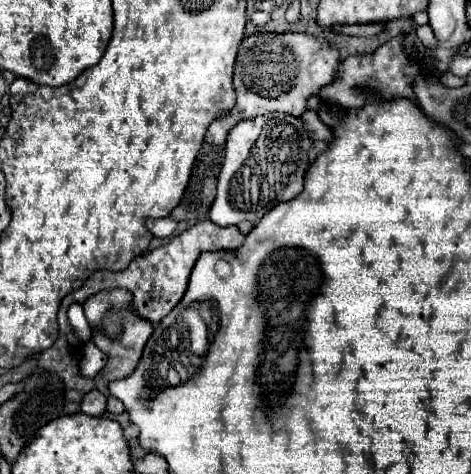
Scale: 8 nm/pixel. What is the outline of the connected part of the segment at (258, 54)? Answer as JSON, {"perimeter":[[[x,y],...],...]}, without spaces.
{"perimeter":[[[253,34],[247,36],[239,48],[235,62],[233,86],[237,92],[235,108],[223,118],[215,120],[205,140],[215,146],[223,146],[229,130],[249,116],[267,114],[271,110],[289,112],[293,116],[301,116],[305,112],[307,96],[319,94],[323,84],[331,84],[333,76],[339,68],[339,52],[335,46],[329,46],[323,40],[309,38],[305,34]]]}

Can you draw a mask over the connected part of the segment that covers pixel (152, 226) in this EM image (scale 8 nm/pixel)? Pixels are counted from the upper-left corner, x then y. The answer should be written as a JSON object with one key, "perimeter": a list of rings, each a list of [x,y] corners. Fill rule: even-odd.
{"perimeter":[[[147,218],[145,226],[155,238],[169,238],[177,230],[177,222],[173,222],[171,218]]]}

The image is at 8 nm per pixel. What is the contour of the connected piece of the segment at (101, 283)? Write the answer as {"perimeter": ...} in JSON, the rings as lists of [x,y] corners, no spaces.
{"perimeter":[[[209,220],[197,222],[195,226],[191,226],[185,232],[181,232],[179,236],[175,236],[169,244],[163,244],[163,246],[151,250],[149,254],[133,258],[131,264],[121,272],[99,270],[99,272],[91,274],[81,290],[75,290],[73,294],[63,298],[61,308],[59,308],[59,332],[63,336],[73,336],[73,328],[69,326],[69,320],[67,320],[69,304],[73,304],[73,302],[81,302],[83,304],[97,290],[101,292],[101,290],[111,290],[111,288],[127,288],[129,292],[133,292],[133,308],[135,308],[135,312],[141,318],[157,324],[183,298],[187,282],[189,282],[191,268],[195,266],[195,260],[199,258],[201,252],[205,252],[205,250],[235,250],[243,242],[245,242],[245,236],[239,232],[237,226],[221,228],[221,226],[217,226],[217,224],[209,222]]]}

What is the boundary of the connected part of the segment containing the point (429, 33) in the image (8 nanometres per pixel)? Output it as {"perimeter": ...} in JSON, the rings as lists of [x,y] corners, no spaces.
{"perimeter":[[[419,26],[419,28],[417,28],[417,36],[419,36],[419,40],[421,40],[427,48],[435,48],[435,46],[437,46],[437,38],[435,38],[435,34],[433,34],[433,30],[431,30],[429,26]]]}

